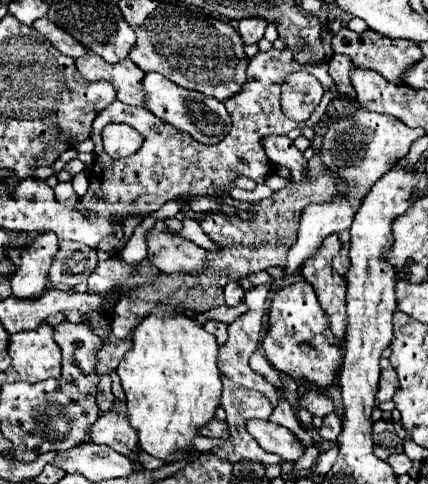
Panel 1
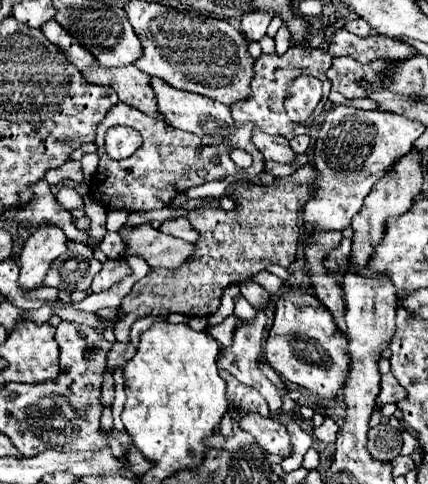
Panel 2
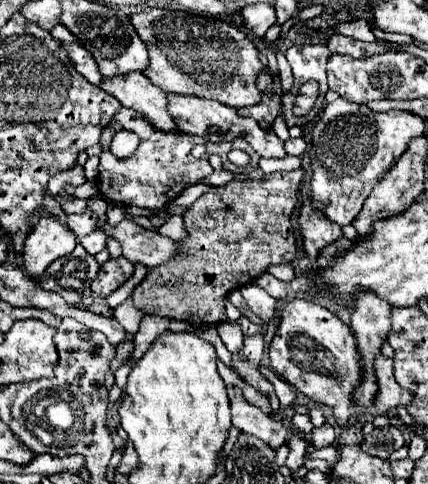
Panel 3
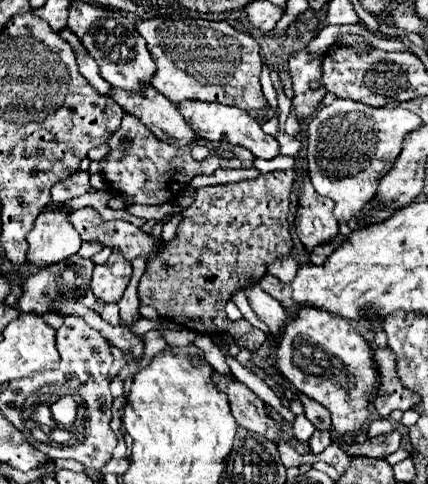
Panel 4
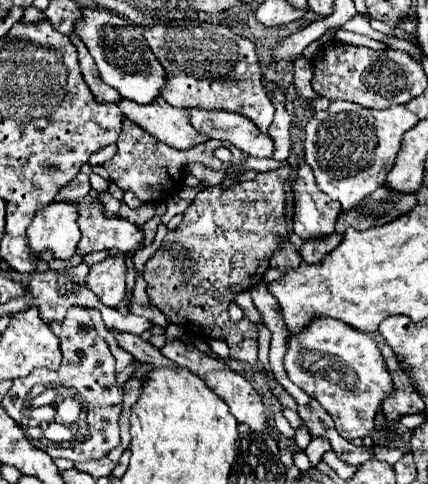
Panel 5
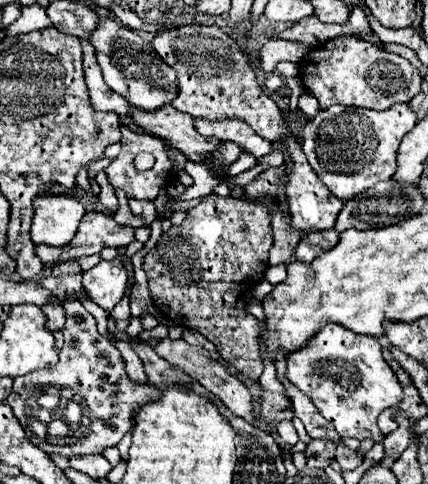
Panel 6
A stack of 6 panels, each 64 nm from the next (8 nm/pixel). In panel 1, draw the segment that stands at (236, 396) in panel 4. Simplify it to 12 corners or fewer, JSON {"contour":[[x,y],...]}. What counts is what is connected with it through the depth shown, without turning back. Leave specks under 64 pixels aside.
{"contour":[[248,420],[246,430],[266,452],[294,462],[304,454],[288,428]]}

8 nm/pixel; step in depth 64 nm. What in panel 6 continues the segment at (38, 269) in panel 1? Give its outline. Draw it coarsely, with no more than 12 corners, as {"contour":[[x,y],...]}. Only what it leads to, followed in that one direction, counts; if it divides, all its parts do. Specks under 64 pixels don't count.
{"contour":[[72,194],[34,200],[32,242],[66,246],[84,216]]}

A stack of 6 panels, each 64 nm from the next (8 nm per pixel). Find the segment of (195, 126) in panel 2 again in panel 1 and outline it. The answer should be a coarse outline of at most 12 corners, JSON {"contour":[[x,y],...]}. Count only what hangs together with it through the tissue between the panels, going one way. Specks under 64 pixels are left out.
{"contour":[[146,74],[146,108],[202,144],[232,128],[224,104]]}

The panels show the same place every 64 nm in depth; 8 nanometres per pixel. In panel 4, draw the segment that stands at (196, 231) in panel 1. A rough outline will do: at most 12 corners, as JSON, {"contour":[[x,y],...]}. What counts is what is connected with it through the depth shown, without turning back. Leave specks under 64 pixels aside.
{"contour":[[174,214],[162,228],[162,238],[176,236],[180,214]]}

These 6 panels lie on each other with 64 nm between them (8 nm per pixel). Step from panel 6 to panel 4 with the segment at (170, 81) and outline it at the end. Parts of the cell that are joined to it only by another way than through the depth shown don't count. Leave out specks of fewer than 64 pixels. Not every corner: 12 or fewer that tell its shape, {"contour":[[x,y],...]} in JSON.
{"contour":[[72,2],[68,28],[110,86],[144,94],[156,64],[134,14]]}

